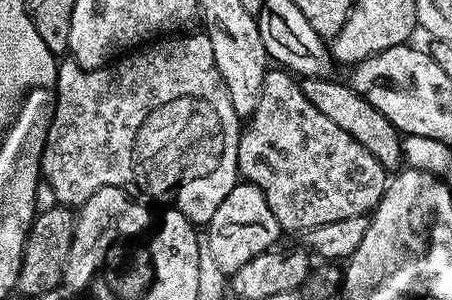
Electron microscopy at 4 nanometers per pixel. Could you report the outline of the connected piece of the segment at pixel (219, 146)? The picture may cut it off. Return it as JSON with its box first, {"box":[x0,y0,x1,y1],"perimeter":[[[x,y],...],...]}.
{"box":[40,30,242,226],"perimeter":[[[196,30],[193,36],[184,35],[188,34],[169,34],[163,38],[157,38],[121,55],[114,66],[80,68],[75,60],[68,58],[57,67],[56,95],[48,122],[48,136],[44,140],[44,153],[40,159],[40,175],[43,183],[48,184],[50,190],[54,190],[57,205],[79,206],[86,203],[98,190],[121,188],[129,196],[139,198],[141,201],[151,202],[156,206],[177,208],[184,217],[197,226],[206,226],[210,218],[214,218],[214,210],[222,206],[226,194],[230,194],[230,190],[234,190],[234,186],[238,183],[238,142],[242,131],[242,118],[230,102],[230,94],[226,90],[226,82],[222,82],[222,74],[218,74],[210,38],[200,30]]]}

